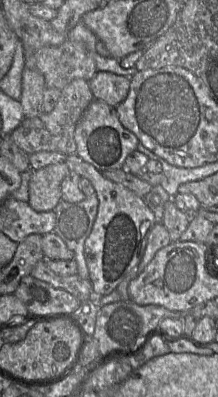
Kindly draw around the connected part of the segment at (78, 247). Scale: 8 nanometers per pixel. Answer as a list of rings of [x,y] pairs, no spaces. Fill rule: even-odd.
[[[96,194],[86,196],[78,203],[61,200],[54,208],[56,226],[53,230],[73,252],[77,263],[77,275],[83,281],[89,281],[89,270],[84,254],[84,244],[88,238],[98,212],[99,200]]]

